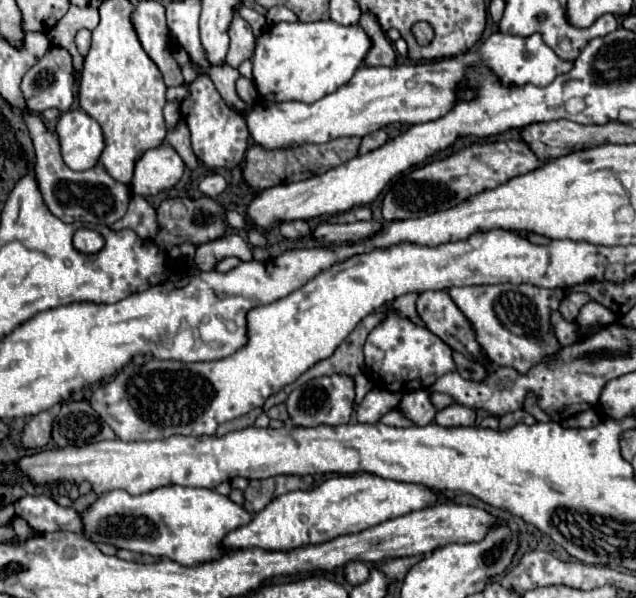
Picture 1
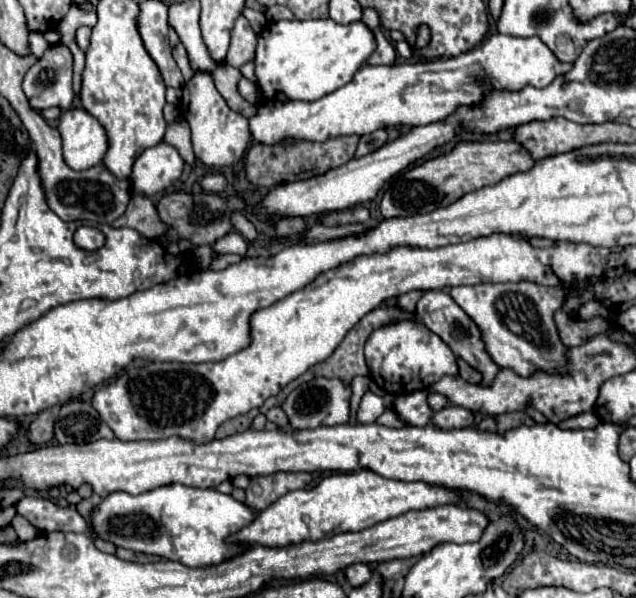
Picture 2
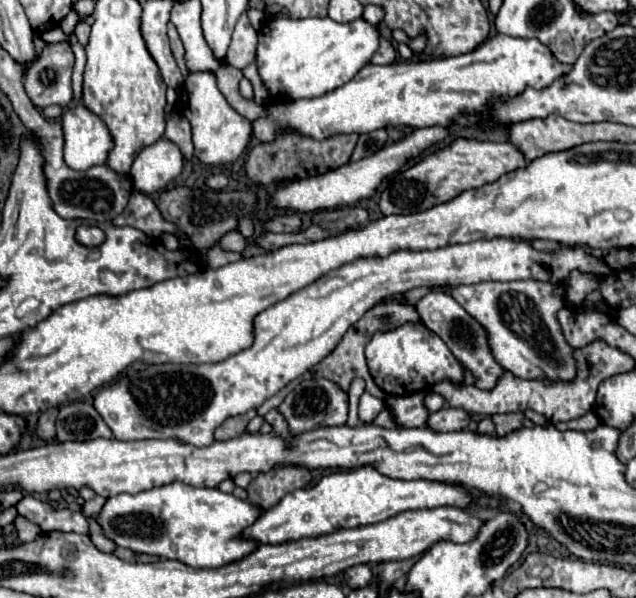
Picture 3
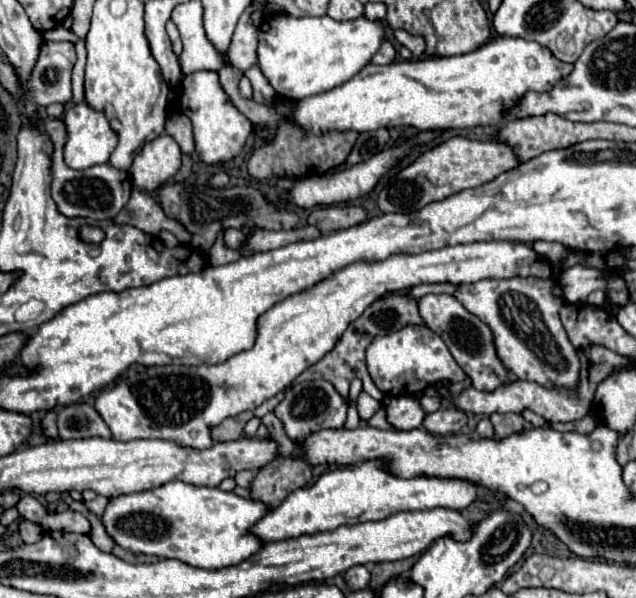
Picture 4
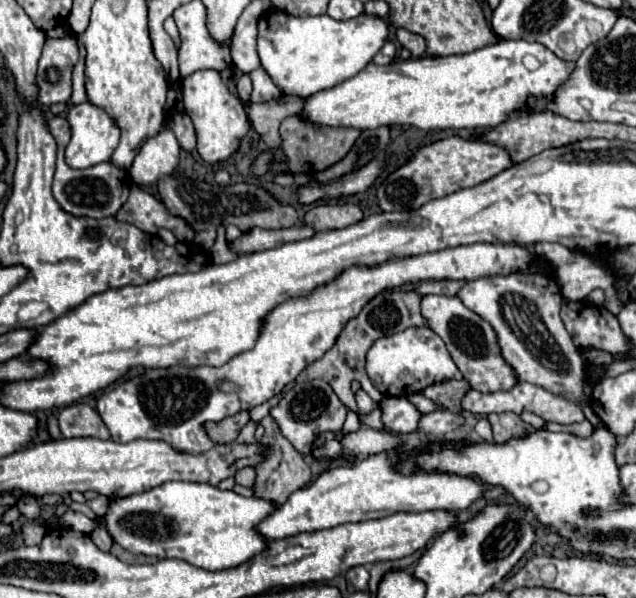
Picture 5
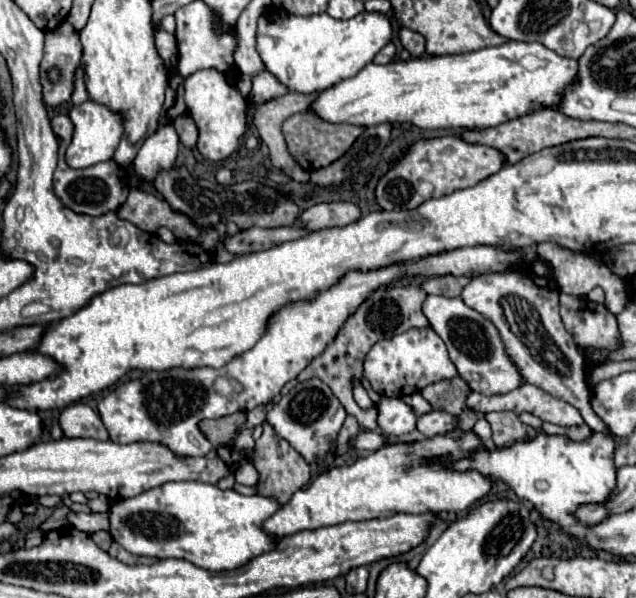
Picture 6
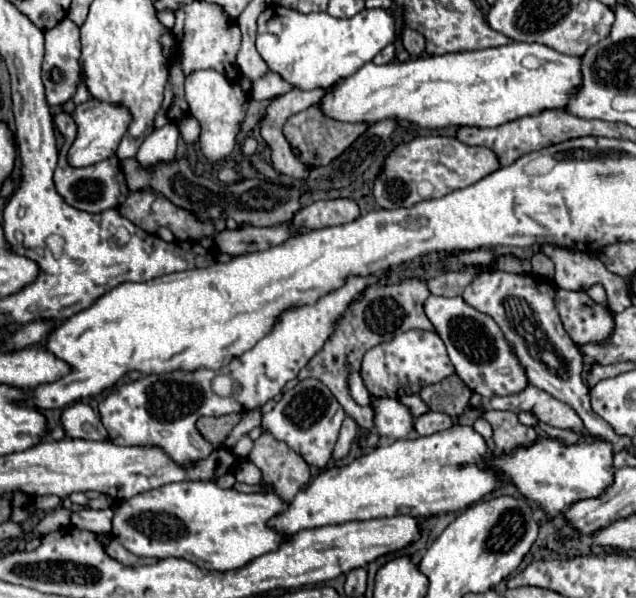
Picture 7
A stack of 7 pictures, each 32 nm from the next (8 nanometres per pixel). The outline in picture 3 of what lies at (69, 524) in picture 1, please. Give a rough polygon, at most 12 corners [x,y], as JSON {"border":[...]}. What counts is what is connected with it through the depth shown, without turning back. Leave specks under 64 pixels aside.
{"border":[[26,494],[18,514],[44,532],[88,534],[88,520]]}

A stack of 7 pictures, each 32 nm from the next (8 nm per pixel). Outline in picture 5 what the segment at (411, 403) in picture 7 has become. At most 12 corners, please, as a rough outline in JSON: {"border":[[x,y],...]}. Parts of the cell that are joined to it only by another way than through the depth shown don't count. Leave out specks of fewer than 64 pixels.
{"border":[[412,394],[408,400],[416,404],[420,414],[436,410],[436,404],[422,394]]}

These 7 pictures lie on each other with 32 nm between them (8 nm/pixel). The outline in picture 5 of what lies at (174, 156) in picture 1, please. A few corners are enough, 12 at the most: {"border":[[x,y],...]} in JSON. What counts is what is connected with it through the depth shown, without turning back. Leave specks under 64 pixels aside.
{"border":[[164,126],[138,150],[130,176],[154,186],[178,166],[180,144]]}

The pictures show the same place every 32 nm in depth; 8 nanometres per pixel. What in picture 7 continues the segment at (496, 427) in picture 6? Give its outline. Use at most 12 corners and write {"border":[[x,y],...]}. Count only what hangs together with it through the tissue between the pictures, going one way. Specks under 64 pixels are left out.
{"border":[[490,410],[482,418],[494,428],[496,454],[530,446],[536,430],[514,412]]}

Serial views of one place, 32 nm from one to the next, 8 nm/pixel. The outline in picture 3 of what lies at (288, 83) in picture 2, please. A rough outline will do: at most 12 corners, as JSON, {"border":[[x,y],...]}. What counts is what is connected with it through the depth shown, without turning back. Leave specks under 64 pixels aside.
{"border":[[268,18],[258,72],[278,102],[346,84],[378,50],[364,18]]}

